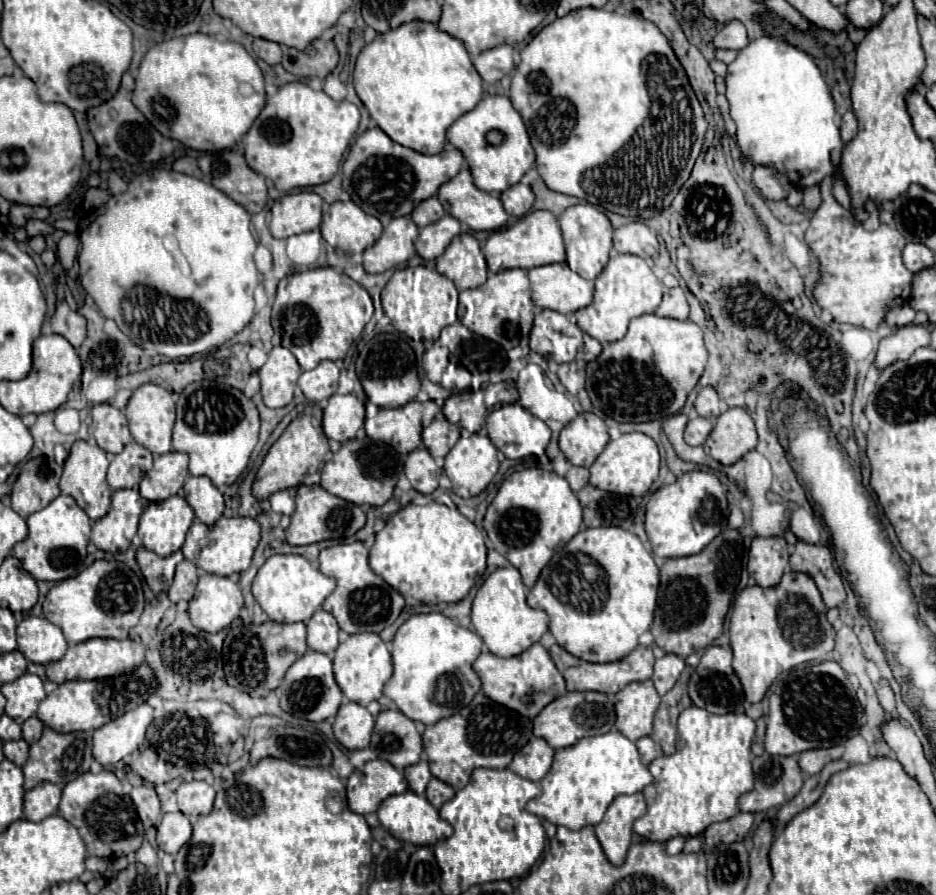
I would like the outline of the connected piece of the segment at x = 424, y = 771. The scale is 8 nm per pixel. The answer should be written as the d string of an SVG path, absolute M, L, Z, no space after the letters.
M423 758L421 762L413 764L413 766L407 766L405 768L405 778L409 782L409 788L419 794L419 796L425 796L425 788L431 780L431 772L429 772L429 762Z

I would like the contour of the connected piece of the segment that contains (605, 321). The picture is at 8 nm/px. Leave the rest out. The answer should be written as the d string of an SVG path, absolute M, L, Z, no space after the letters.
M613 254L595 280L595 296L587 308L575 312L575 320L583 332L599 342L615 342L627 334L627 326L641 314L651 314L659 306L663 296L663 284L653 274L649 264L641 256Z

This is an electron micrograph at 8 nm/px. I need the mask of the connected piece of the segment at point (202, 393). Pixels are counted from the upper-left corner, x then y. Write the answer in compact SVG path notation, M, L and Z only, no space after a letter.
M201 380L189 384L177 400L177 422L173 428L173 450L189 454L189 472L207 476L217 488L233 484L249 464L259 438L259 412L241 390Z

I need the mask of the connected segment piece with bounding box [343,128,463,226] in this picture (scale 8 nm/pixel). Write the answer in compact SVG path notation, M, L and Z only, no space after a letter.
M371 128L371 130L365 130L361 136L357 136L357 140L353 142L353 146L343 162L343 188L349 192L351 200L355 204L359 204L359 208L363 208L363 212L379 218L381 224L385 226L385 224L389 224L389 220L393 220L397 216L411 214L419 202L435 196L439 186L445 184L447 180L451 180L459 172L461 166L463 166L463 154L453 146L435 156L427 156L427 154L419 154L411 148L405 148L405 146L393 142L381 128Z

